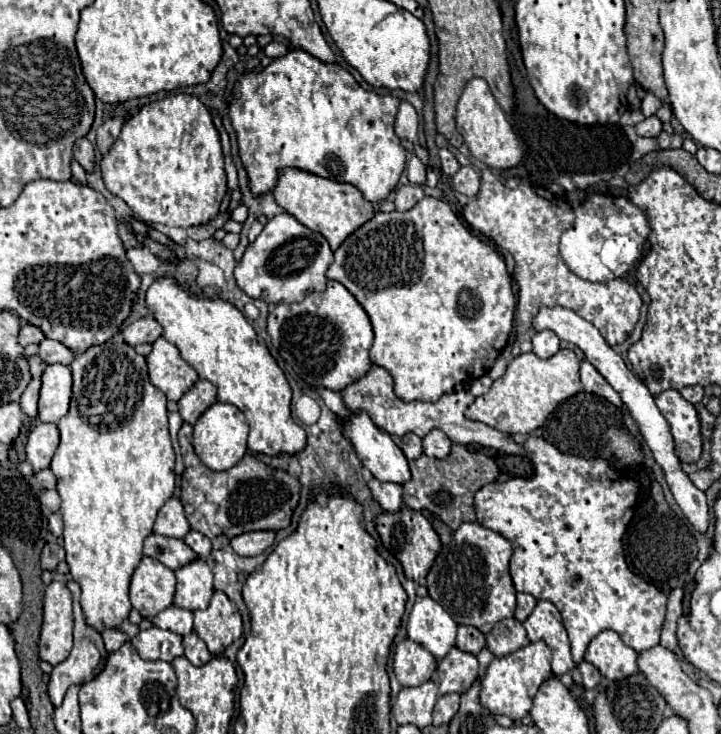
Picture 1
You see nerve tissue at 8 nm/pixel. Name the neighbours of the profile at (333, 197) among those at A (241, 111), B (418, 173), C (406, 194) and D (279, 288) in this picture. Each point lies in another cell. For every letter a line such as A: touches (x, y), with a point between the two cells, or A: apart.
A: touches (324, 177)
B: apart
C: apart
D: touches (311, 229)

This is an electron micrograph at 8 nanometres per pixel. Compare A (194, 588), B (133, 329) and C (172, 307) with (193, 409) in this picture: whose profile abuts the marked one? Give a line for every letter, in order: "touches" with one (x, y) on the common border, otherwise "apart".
A: apart
B: apart
C: touches (211, 384)

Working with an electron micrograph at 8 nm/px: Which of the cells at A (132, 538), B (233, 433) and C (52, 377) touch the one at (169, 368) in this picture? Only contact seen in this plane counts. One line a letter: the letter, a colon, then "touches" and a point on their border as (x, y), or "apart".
A: touches (151, 381)
B: apart
C: apart

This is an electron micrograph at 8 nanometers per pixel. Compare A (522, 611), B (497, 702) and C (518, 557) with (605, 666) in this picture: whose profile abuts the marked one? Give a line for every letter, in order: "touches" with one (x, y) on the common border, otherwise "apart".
A: apart
B: apart
C: touches (619, 638)

